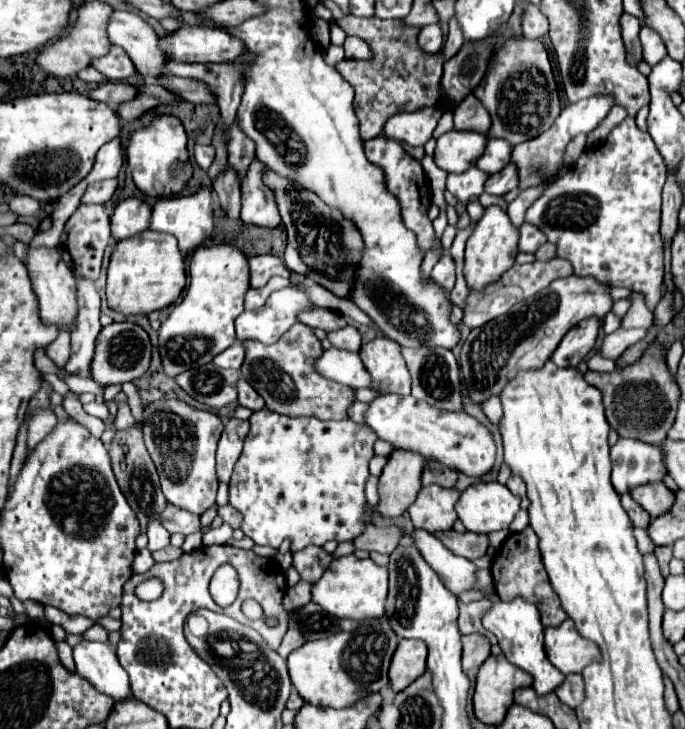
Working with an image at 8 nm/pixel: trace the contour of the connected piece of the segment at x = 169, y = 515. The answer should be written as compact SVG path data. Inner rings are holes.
M167 504L165 510L161 512L159 516L159 522L163 524L163 528L171 534L179 532L183 536L187 534L193 534L197 530L201 530L201 524L199 524L199 516L191 514L191 512L185 512L173 504Z

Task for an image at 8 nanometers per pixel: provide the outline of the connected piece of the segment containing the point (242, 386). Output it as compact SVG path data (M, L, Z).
M239 380L237 382L237 390L239 390L239 404L249 408L249 410L261 410L265 406L265 402L261 400L261 396L251 388L251 384L247 380Z

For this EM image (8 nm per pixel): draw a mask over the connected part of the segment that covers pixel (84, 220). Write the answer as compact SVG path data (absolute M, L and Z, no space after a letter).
M81 204L75 214L67 220L65 230L61 234L61 242L57 246L61 260L65 260L65 264L73 270L73 274L77 278L87 278L87 280L97 280L99 270L101 270L101 260L103 260L103 252L105 246L109 244L109 216L105 214L105 208L99 204L91 204L85 206Z

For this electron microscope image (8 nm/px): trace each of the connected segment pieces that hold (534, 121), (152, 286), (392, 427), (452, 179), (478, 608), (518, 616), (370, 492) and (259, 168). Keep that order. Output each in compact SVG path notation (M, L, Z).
M513 38L497 48L485 80L481 80L473 94L483 102L493 120L487 136L505 138L511 142L511 146L549 130L561 112L549 56L539 40Z
M145 230L129 240L119 240L111 250L107 268L107 304L125 316L149 314L175 304L185 284L185 254L179 250L173 234Z
M377 396L365 410L365 424L371 426L381 440L391 442L393 448L417 452L423 458L437 460L467 476L483 476L495 462L495 442L483 424L465 412L437 410L413 396Z
M471 166L463 174L449 174L447 176L447 190L463 204L475 200L483 192L483 184L489 176L481 172L477 166Z
M479 600L479 602L469 602L469 604L459 604L459 630L461 634L489 634L483 626L481 626L481 616L483 612L489 608L489 600Z
M521 596L509 600L509 602L503 602L503 600L493 602L489 612L485 612L485 616L483 616L483 626L497 636L505 658L513 666L517 666L533 676L533 688L537 690L537 694L549 694L563 682L565 676L549 662L549 658L543 650L543 624L541 624L541 616L539 616L539 610L535 604L527 602Z
M369 476L367 486L365 486L365 494L367 494L369 504L379 504L379 492L377 492L377 478L375 476Z
M253 160L245 176L245 182L241 184L241 194L243 194L241 220L247 226L275 230L281 226L281 218L279 218L277 204L273 200L273 192L261 180L263 170L265 166L259 160Z

